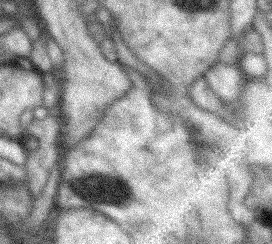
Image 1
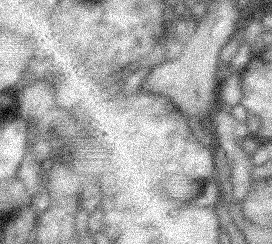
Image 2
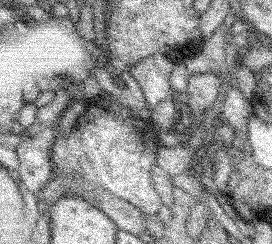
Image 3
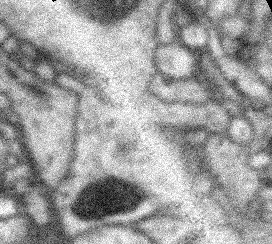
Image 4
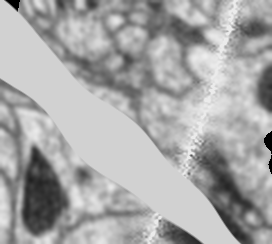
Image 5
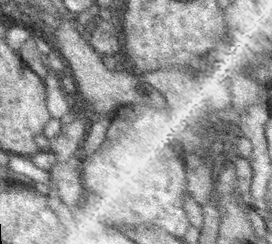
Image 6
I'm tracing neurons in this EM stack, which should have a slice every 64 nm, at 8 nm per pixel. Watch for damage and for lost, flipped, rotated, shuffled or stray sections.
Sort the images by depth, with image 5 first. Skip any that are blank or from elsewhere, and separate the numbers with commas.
5, 4, 1, 2, 6, 3

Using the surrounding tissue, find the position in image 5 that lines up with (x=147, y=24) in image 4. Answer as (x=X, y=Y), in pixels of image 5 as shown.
(x=249, y=63)

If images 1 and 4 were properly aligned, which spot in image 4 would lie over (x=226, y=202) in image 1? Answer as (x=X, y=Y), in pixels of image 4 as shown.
(x=237, y=156)

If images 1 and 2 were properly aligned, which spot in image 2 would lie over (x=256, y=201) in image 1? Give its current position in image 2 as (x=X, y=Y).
(x=21, y=198)

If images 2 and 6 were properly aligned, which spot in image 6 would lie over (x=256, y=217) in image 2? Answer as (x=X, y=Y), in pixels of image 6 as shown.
(x=42, y=232)

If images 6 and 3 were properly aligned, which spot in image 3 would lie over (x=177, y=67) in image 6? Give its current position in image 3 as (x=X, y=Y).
(x=153, y=61)

